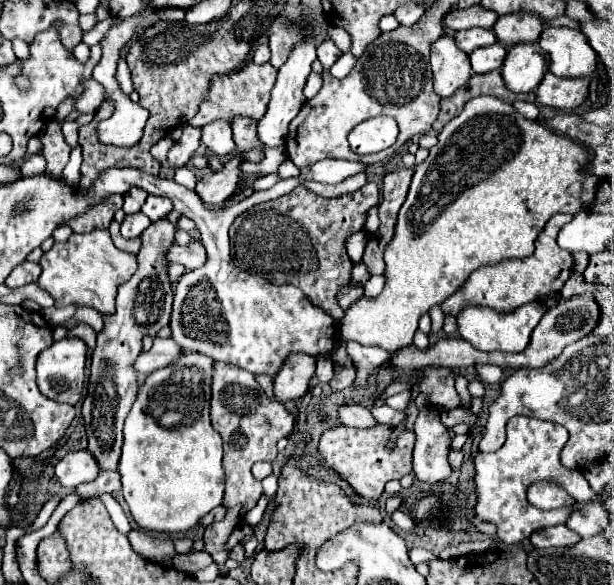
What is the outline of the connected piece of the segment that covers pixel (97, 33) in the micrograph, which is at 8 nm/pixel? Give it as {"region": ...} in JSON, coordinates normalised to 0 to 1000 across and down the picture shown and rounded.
{"region":[[[182,29],[182,32],[173,32],[173,36],[166,36],[166,39],[160,39],[153,50],[147,50],[147,53],[140,53],[140,56],[134,60],[134,74],[140,74],[143,80],[160,77],[163,67],[169,63],[169,56],[182,46],[182,39],[186,39],[186,29]]]}

